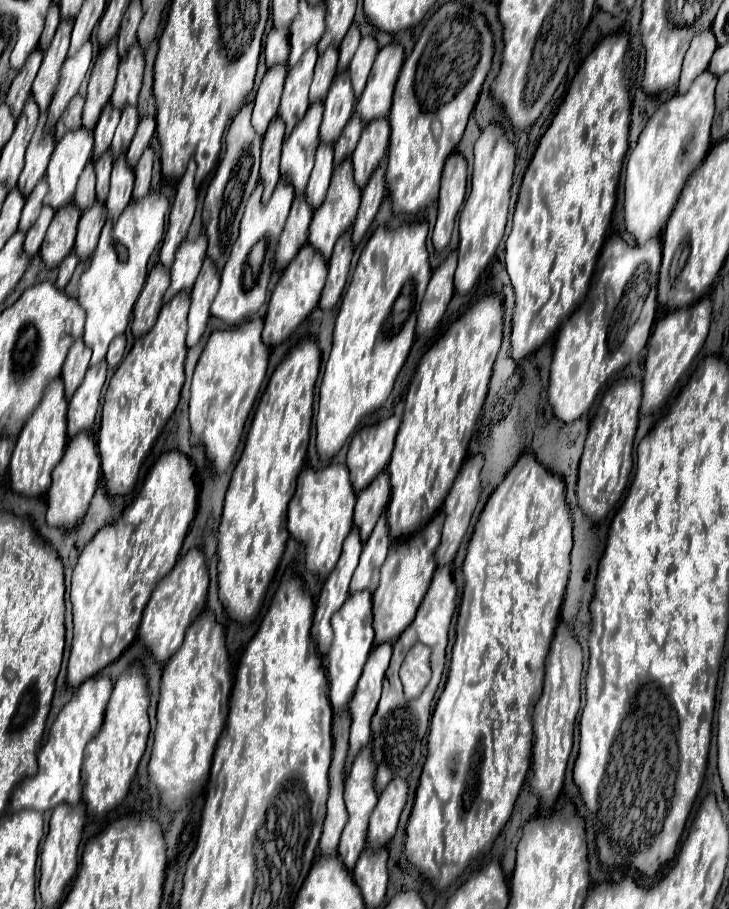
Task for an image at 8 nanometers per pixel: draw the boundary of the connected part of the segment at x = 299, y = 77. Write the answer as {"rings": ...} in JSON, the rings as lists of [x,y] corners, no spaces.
{"rings":[[[310,46],[302,54],[302,60],[294,68],[288,70],[280,110],[278,110],[278,116],[286,124],[286,132],[290,132],[298,124],[298,120],[302,120],[302,116],[306,114],[306,108],[310,104],[308,102],[308,88],[310,88],[316,58],[318,58],[316,46]]]}

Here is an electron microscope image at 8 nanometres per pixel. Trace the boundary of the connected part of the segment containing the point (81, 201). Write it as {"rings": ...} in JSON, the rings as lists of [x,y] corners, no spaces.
{"rings":[[[92,160],[86,164],[80,180],[78,180],[78,186],[76,186],[76,194],[74,194],[74,204],[78,204],[80,210],[86,210],[94,200],[96,200],[96,194],[94,194],[94,182],[96,182],[96,176],[94,176],[94,168],[92,168]]]}

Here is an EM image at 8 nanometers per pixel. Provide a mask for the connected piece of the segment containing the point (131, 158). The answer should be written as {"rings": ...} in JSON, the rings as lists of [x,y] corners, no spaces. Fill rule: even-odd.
{"rings":[[[146,116],[146,118],[142,118],[140,120],[140,124],[138,124],[138,130],[136,130],[136,134],[134,134],[134,138],[132,138],[132,144],[130,144],[130,148],[128,148],[128,164],[134,168],[134,164],[138,162],[138,158],[140,158],[140,154],[142,154],[142,150],[148,146],[148,142],[150,142],[150,138],[152,138],[152,134],[154,134],[154,128],[156,128],[156,120],[152,118],[152,116]]]}

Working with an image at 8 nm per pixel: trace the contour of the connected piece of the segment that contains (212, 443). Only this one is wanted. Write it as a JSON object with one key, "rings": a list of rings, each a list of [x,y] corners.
{"rings":[[[260,318],[248,320],[234,330],[212,332],[194,370],[190,388],[192,442],[206,448],[206,456],[212,462],[216,474],[222,474],[232,464],[232,458],[242,440],[248,414],[266,376],[270,350],[266,348],[266,344],[262,344],[260,332]]]}

